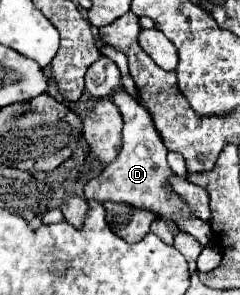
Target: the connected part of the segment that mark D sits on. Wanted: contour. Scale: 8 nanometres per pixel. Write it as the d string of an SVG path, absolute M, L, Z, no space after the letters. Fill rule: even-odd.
M119 86L119 90L115 90L115 94L111 94L109 98L111 102L115 102L123 118L123 146L115 162L111 162L97 178L85 184L85 198L97 202L111 200L131 204L139 210L149 210L159 218L167 218L171 222L175 214L195 218L191 206L187 206L187 202L183 202L183 198L179 198L179 194L171 190L169 178L173 176L173 170L167 164L167 148L163 146L163 140L157 134L149 112L131 94L127 94L123 86Z

